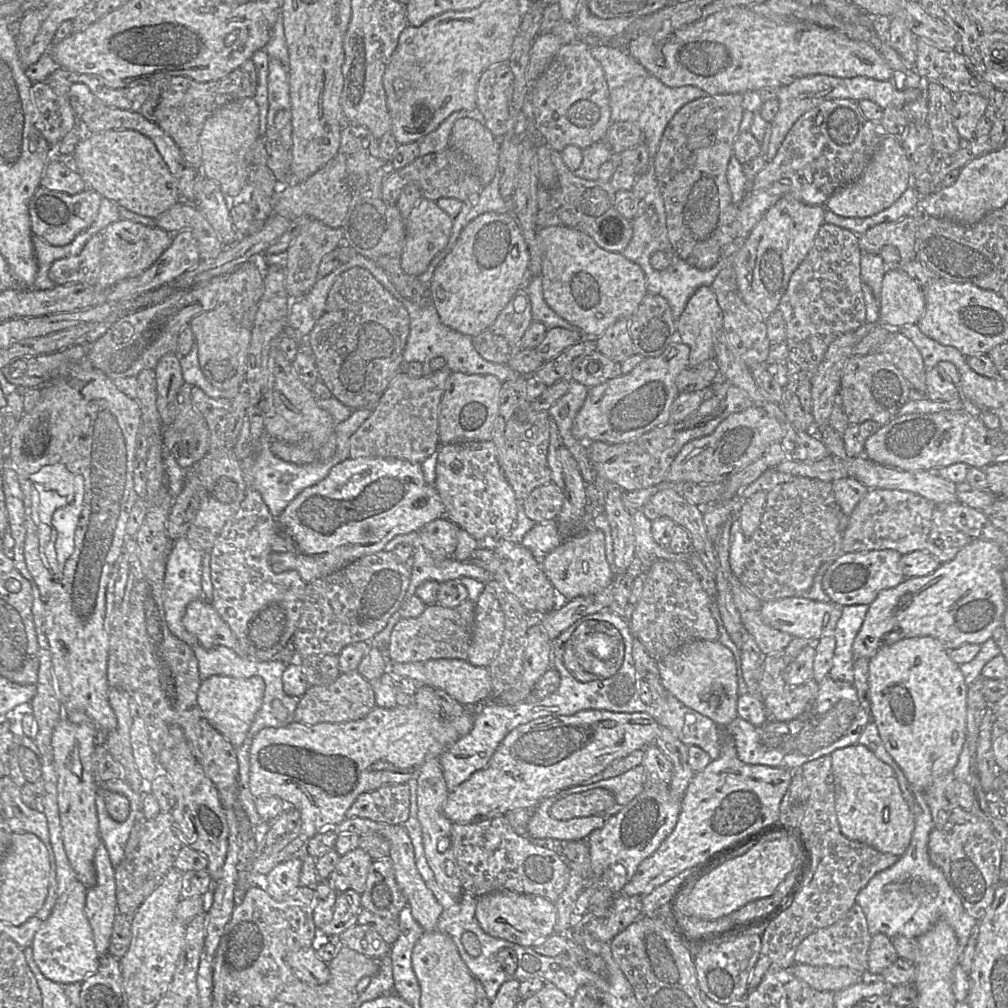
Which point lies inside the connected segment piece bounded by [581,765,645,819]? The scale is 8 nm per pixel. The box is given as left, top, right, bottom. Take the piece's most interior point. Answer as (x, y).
(625, 787)

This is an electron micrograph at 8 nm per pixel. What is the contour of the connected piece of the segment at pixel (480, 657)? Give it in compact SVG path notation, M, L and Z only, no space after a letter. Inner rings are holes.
M487 589L475 603L475 616L467 662L487 668L496 657L503 638L505 616L501 606Z

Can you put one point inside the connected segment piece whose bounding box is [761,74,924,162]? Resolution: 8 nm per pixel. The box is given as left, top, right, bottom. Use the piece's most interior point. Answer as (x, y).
(795, 99)

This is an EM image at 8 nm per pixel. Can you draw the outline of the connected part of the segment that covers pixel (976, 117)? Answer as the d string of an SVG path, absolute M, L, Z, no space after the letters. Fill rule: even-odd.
M974 93L954 95L953 124L963 142L975 139L975 130L988 108L988 98Z

